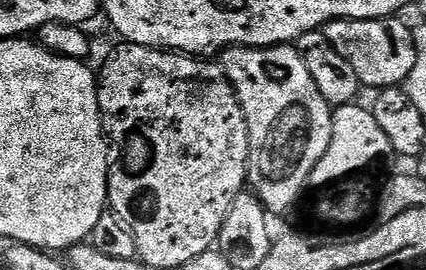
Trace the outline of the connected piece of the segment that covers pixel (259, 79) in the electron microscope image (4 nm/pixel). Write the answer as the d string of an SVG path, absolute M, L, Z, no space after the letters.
M291 45L278 47L229 47L222 52L221 66L228 79L239 94L243 112L247 118L247 128L251 134L251 162L263 163L263 155L283 155L279 171L287 175L299 175L299 183L309 183L311 170L321 161L333 133L331 120L333 108L321 97L317 85L307 68L307 61L302 50L294 51Z

